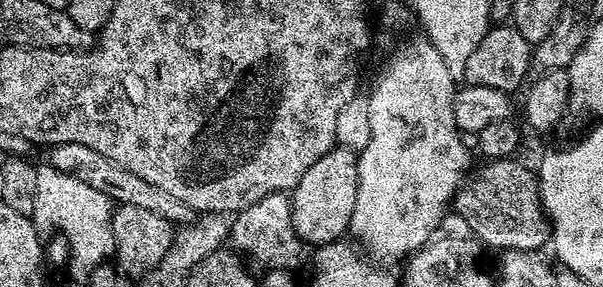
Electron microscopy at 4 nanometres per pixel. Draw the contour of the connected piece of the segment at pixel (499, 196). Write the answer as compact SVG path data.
M519 159L488 160L483 164L487 165L481 166L479 173L472 172L459 186L453 202L454 212L455 209L459 212L460 219L472 229L468 230L488 250L542 250L542 245L550 242L552 227L544 214L543 200L539 198L536 170L522 165Z

